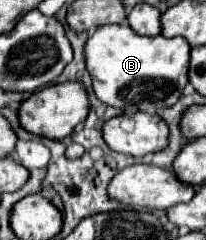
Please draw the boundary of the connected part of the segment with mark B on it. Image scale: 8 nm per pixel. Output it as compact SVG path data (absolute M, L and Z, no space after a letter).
M102 25L100 29L96 29L90 39L86 41L86 69L94 81L94 91L96 97L100 101L104 101L106 105L112 107L132 107L136 105L142 111L150 111L154 113L156 109L162 107L170 107L174 105L184 87L188 85L188 67L190 67L190 43L184 37L164 37L164 35L156 35L156 37L142 37L138 35L134 29L130 29L130 25Z

